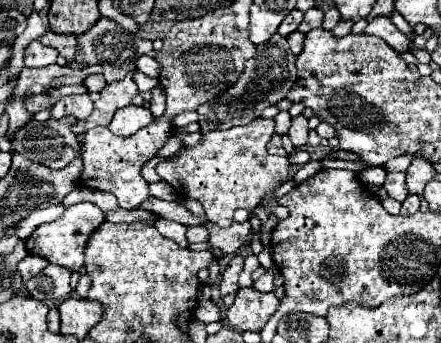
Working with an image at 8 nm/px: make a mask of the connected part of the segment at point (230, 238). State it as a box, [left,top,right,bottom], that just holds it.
[204,222,251,256]

